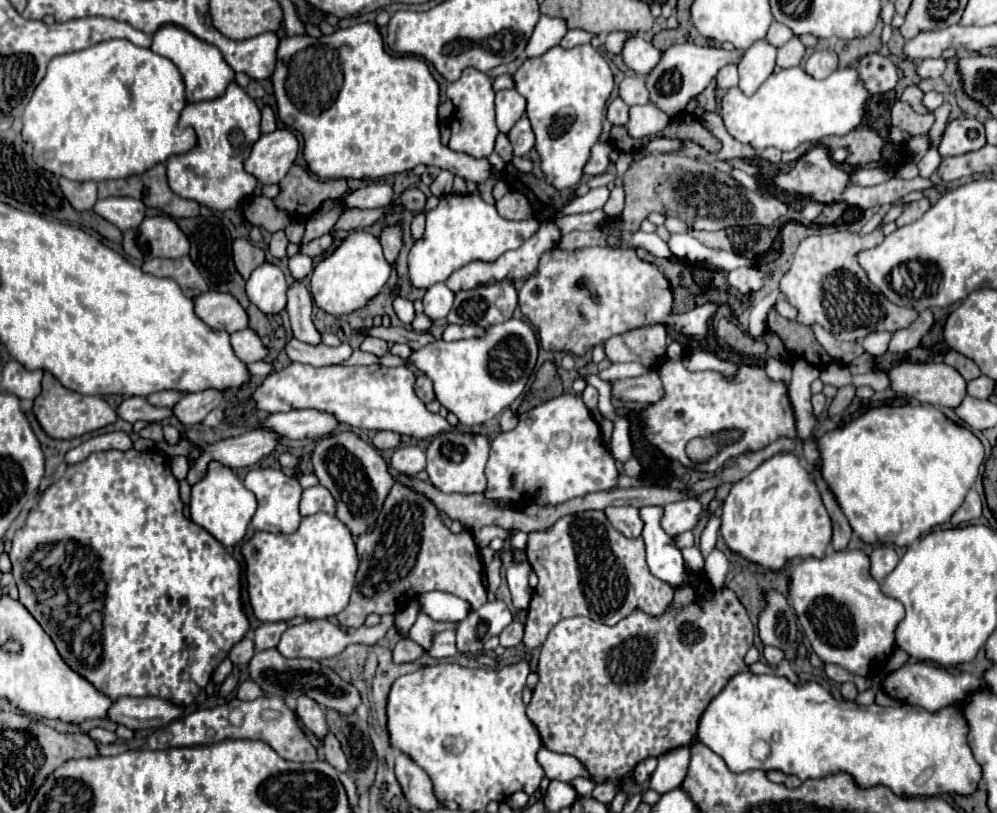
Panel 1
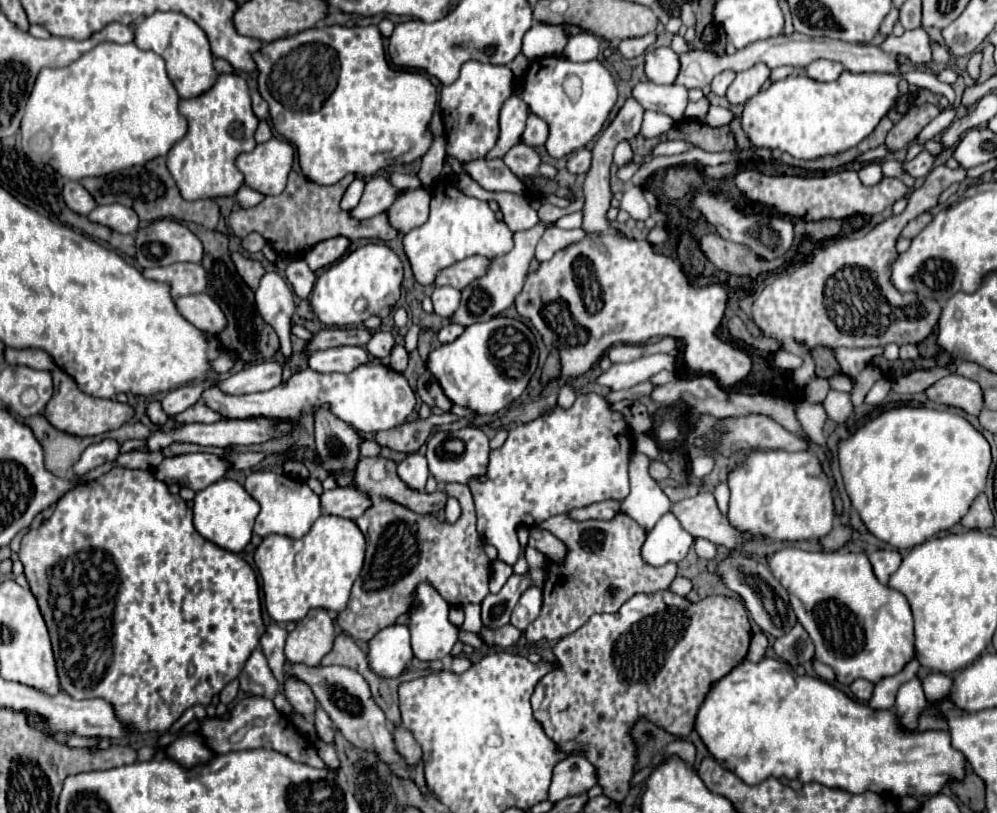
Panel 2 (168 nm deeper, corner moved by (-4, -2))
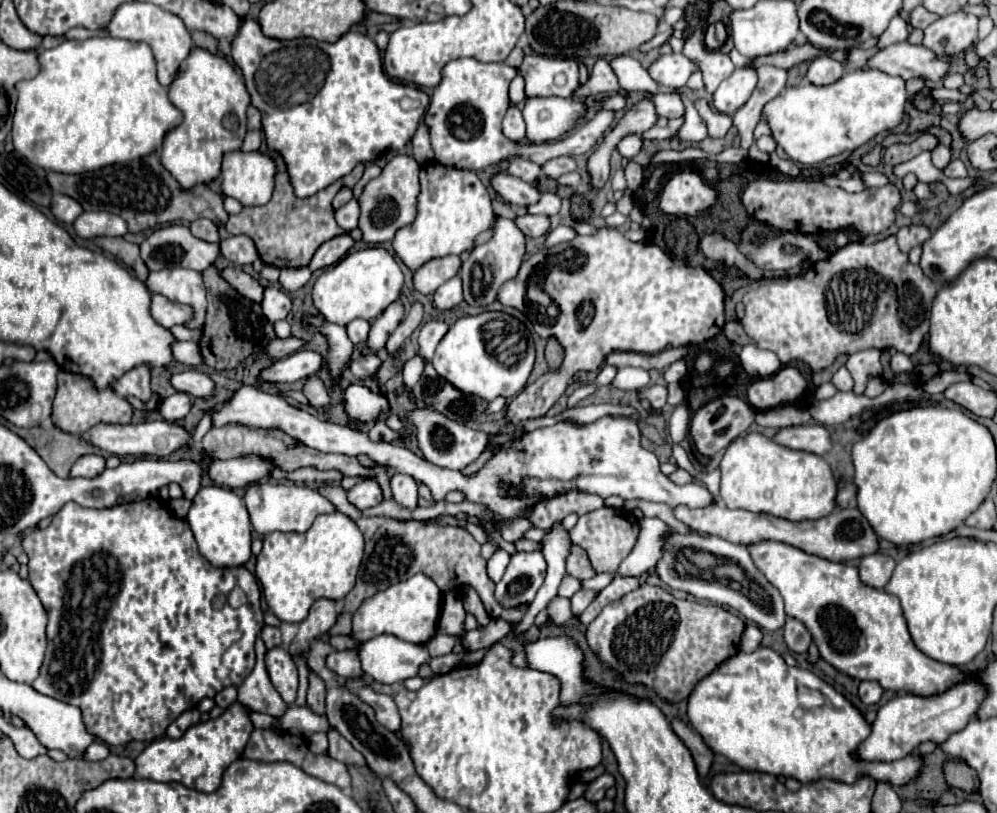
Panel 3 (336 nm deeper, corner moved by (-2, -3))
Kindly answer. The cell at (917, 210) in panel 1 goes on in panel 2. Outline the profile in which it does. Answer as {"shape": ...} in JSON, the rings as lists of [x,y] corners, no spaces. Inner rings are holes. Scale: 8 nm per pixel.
{"shape":[[[921,213],[917,219],[913,219],[913,221],[909,221],[909,223],[905,225],[901,237],[905,237],[905,239],[913,239],[915,235],[919,235],[919,233],[931,223],[931,219],[933,219],[931,213]]]}

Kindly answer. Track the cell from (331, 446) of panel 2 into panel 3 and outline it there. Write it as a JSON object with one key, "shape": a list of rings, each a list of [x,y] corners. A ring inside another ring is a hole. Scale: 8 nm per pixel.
{"shape":[[[309,378],[307,384],[303,386],[303,394],[307,396],[307,400],[313,408],[327,410],[331,406],[331,396],[327,394],[327,390],[319,378]]]}

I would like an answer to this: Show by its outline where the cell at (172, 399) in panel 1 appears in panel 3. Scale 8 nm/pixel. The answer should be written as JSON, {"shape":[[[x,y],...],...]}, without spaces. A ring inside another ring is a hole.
{"shape":[[[175,392],[171,396],[167,396],[161,404],[159,404],[159,414],[167,420],[167,422],[177,422],[181,418],[187,416],[187,412],[191,410],[191,400],[189,394],[185,392]]]}

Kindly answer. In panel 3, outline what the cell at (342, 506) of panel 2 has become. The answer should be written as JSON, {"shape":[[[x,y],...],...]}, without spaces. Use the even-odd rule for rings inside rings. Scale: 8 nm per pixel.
{"shape":[[[363,480],[361,484],[355,484],[351,490],[347,490],[347,500],[359,510],[367,510],[371,506],[377,506],[383,500],[383,494],[377,482]]]}

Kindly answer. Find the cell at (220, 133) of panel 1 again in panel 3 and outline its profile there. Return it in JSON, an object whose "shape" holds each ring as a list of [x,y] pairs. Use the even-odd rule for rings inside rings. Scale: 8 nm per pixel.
{"shape":[[[193,48],[189,58],[181,64],[175,82],[169,86],[169,100],[183,112],[183,122],[163,140],[163,166],[185,190],[213,182],[221,174],[223,154],[239,150],[247,134],[247,106],[251,100],[243,76],[225,56]]]}

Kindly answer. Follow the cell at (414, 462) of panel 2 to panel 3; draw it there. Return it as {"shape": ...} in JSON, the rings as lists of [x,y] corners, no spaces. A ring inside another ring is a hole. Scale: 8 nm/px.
{"shape":[[[393,474],[391,490],[393,490],[393,500],[397,500],[401,506],[407,506],[407,508],[417,506],[417,482],[413,476]]]}

